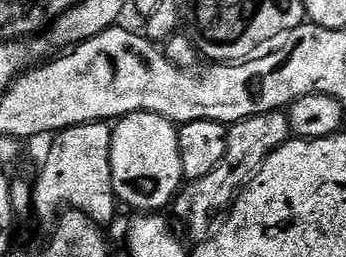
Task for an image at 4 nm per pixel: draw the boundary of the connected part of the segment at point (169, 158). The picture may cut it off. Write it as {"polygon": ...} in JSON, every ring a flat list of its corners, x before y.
{"polygon":[[153,112,127,114,114,123,111,132,111,183,115,196,124,207,132,206,135,212,163,212,174,203,185,179,181,168,179,131,176,123]]}

